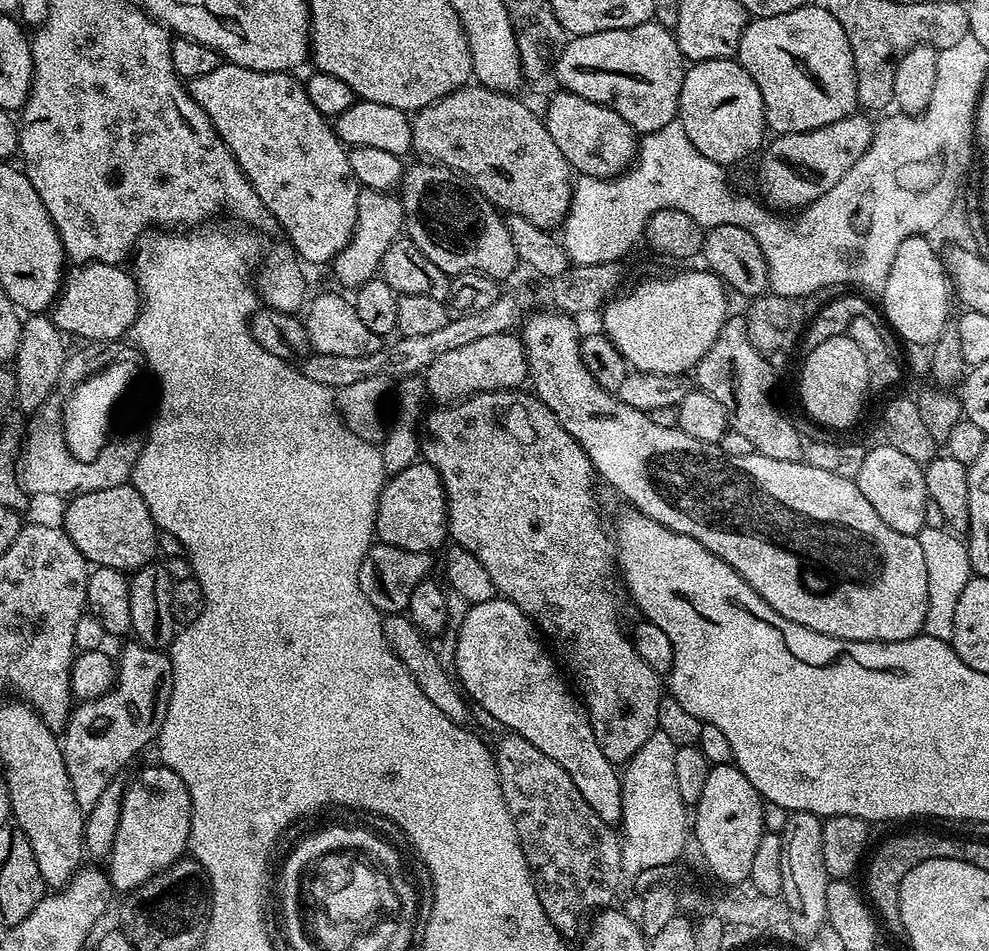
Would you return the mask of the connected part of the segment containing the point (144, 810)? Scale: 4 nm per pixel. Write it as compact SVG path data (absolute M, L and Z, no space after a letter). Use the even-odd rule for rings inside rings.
M155 767L142 769L136 781L124 789L118 834L106 860L108 879L116 890L131 890L145 884L151 876L158 875L163 868L169 868L175 860L181 859L188 848L192 821L190 790L186 790L186 782L182 782L174 770Z

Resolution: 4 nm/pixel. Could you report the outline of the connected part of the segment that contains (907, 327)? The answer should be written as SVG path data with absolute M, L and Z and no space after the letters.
M927 235L911 236L898 246L898 254L894 258L894 266L890 266L890 278L886 278L886 286L882 290L884 308L882 316L892 323L892 328L904 340L912 344L931 346L949 327L948 296L950 300L950 280L946 275L946 264L936 257Z

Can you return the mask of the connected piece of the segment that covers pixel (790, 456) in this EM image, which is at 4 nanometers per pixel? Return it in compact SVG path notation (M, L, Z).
M732 314L725 320L722 330L718 330L714 346L710 346L710 350L706 350L704 357L696 363L694 384L728 409L730 427L750 441L753 453L778 458L778 462L794 462L805 455L805 445L800 444L795 426L776 409L772 401L772 372L773 365L762 358L762 354L754 350L754 342L750 342L747 319L743 315Z

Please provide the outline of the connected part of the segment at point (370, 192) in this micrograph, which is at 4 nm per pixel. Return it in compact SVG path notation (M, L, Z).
M361 187L356 193L356 231L336 259L331 261L330 268L344 284L359 286L377 275L382 254L390 250L390 246L401 239L405 231L404 205L399 195L391 191L383 192L373 188Z

